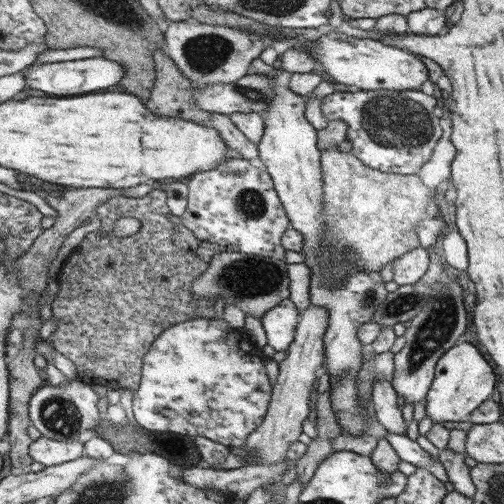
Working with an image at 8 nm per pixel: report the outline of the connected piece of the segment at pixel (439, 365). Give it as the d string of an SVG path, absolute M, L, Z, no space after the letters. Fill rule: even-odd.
M462 340L457 345L453 345L453 348L447 349L435 363L433 380L427 389L425 416L431 422L439 424L461 422L467 418L471 410L491 396L491 390L493 390L491 366L477 352L475 344L471 346L467 341Z

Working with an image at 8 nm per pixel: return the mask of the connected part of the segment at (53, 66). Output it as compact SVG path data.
M103 57L84 58L83 60L70 60L52 62L47 64L33 63L25 69L25 86L45 93L46 96L73 96L95 92L95 90L114 89L114 85L123 77L123 67L117 62Z

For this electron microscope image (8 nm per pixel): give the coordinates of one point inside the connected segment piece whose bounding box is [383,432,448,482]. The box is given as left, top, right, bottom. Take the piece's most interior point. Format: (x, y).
(407, 450)

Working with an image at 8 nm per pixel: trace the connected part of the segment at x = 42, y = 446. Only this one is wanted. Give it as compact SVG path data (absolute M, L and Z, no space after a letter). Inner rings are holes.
M40 436L35 441L31 441L28 455L31 460L48 467L84 456L84 450L79 440L59 441Z

